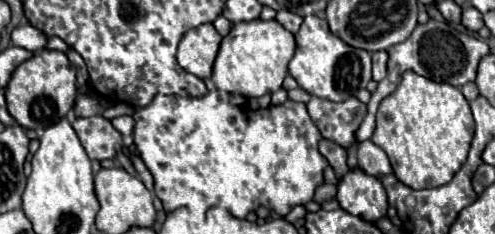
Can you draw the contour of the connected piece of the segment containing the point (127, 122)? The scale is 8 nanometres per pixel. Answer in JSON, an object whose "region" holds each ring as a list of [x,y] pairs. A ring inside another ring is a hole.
{"region":[[[117,116],[117,118],[113,118],[111,120],[111,124],[115,126],[115,130],[119,130],[121,134],[123,134],[123,140],[125,140],[125,144],[127,146],[131,146],[133,144],[133,118],[131,116]]]}

